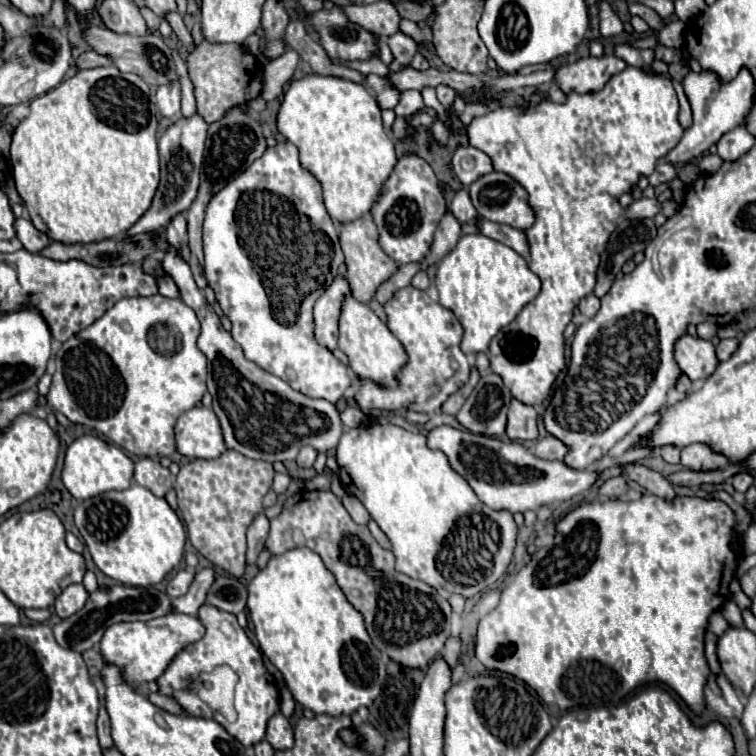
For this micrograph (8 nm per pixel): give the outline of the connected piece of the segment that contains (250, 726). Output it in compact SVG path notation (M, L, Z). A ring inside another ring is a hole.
M208 604L200 606L198 614L200 614L200 622L206 628L206 634L202 640L190 644L182 652L178 652L176 658L172 660L172 664L166 668L166 672L156 680L160 686L160 694L166 694L166 696L172 696L174 700L178 700L182 704L182 708L192 716L212 718L212 720L220 722L226 728L226 732L232 734L236 740L240 740L244 746L254 746L260 740L264 740L268 720L280 712L277 683L266 670L260 650L250 642L250 638L246 636L244 628L238 624L234 614L222 612L222 610L208 606ZM222 664L228 664L240 676L240 680L236 684L238 720L234 724L230 724L222 714L212 710L206 702L202 702L192 692L192 680L198 678L198 672L212 672L216 666L222 666Z

